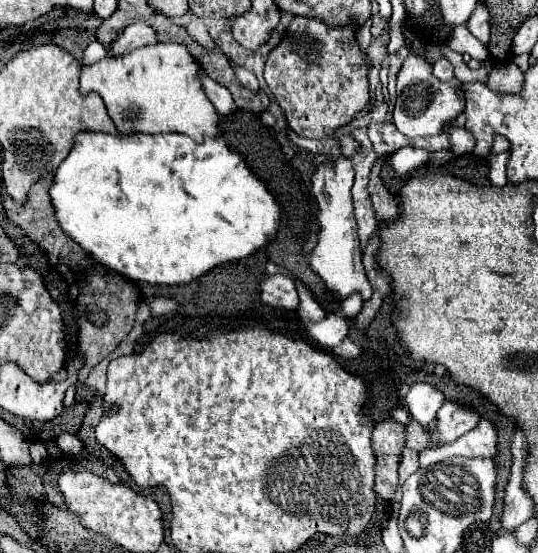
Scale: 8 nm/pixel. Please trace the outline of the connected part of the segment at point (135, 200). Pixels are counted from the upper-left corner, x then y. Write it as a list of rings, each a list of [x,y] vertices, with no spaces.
[[[95,131],[79,133],[75,137],[75,145],[73,145],[71,153],[61,163],[61,167],[57,169],[57,173],[53,177],[51,201],[53,201],[55,215],[57,215],[57,221],[63,227],[63,231],[75,243],[79,243],[87,253],[91,253],[101,265],[105,265],[133,281],[147,281],[153,285],[191,283],[193,279],[205,275],[207,271],[211,271],[217,265],[223,265],[229,261],[239,261],[239,259],[253,255],[255,251],[259,251],[261,247],[265,247],[267,243],[271,243],[275,239],[275,235],[279,231],[279,219],[281,219],[281,207],[277,205],[275,197],[265,187],[265,183],[251,173],[251,169],[245,165],[245,161],[241,159],[239,153],[233,153],[227,147],[227,143],[221,139],[205,137],[203,143],[195,143],[191,137],[185,137],[181,133],[169,133],[169,135],[135,133],[135,135],[123,135],[123,137],[109,135],[109,133],[95,133]]]

